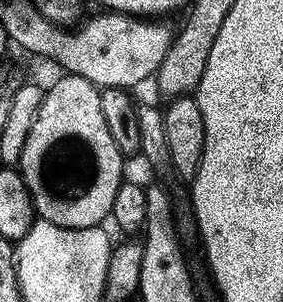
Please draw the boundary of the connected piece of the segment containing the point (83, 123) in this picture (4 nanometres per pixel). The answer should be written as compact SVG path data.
M64 74L62 78L46 88L17 170L29 189L38 218L69 229L98 227L110 216L117 189L124 182L125 156L113 141L109 125L105 125L100 88L80 75Z

